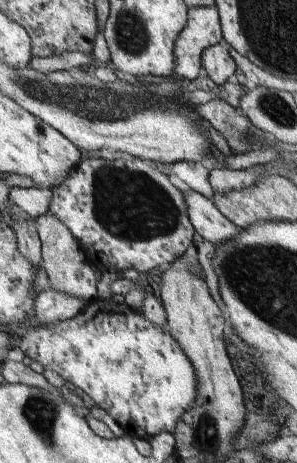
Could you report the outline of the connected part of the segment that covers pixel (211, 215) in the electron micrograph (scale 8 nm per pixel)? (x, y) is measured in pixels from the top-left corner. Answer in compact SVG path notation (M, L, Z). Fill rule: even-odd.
M192 189L182 194L190 222L202 238L216 246L239 233L240 229L216 208L212 199Z

